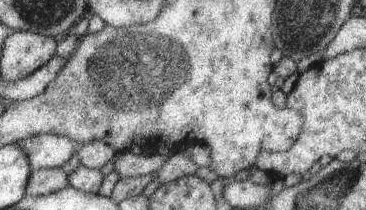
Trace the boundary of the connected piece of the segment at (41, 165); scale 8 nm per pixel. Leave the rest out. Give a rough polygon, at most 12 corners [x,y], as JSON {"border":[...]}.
{"border":[[42,133],[17,142],[32,170],[61,167],[79,145]]}

